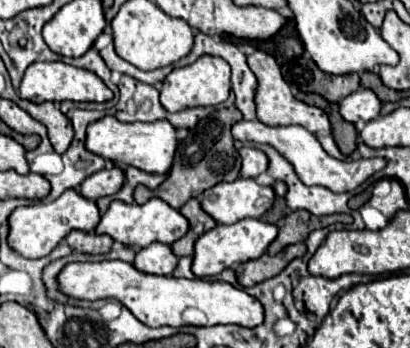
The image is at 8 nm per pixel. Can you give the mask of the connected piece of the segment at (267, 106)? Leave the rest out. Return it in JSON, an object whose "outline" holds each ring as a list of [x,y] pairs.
{"outline":[[[257,50],[253,54],[247,56],[247,64],[251,68],[251,72],[257,76],[259,80],[259,86],[257,86],[257,92],[255,92],[255,104],[257,104],[257,120],[261,120],[263,124],[269,124],[269,126],[287,126],[287,124],[299,124],[303,126],[305,130],[317,134],[317,132],[329,132],[331,130],[331,124],[329,124],[329,118],[327,114],[317,108],[317,106],[309,106],[301,100],[297,100],[293,94],[291,94],[291,88],[289,84],[283,80],[281,76],[281,68],[279,64],[275,62],[273,56]]]}

